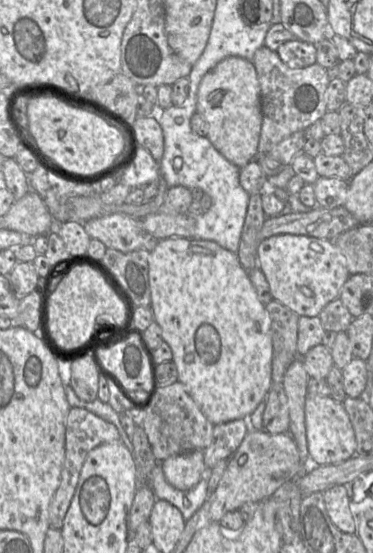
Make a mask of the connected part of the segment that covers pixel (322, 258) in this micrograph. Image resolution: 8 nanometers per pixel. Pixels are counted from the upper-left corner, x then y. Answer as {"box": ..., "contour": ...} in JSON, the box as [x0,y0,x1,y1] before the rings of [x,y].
{"box":[257,234,350,317],"contour":[[[280,234],[263,239],[257,247],[257,265],[270,286],[273,300],[300,316],[316,317],[331,301],[339,298],[344,283],[350,277],[347,262],[332,240],[304,235]]]}

